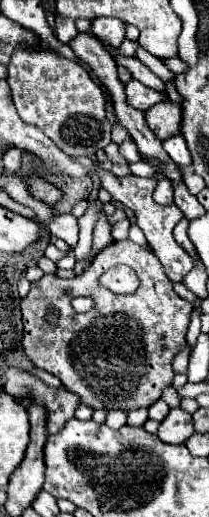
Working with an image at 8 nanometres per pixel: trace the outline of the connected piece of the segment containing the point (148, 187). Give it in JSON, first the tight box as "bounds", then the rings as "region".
{"bounds":[98,168,192,282],"region":[[[98,168],[98,180],[102,184],[104,190],[110,192],[110,196],[122,204],[126,204],[134,214],[136,214],[136,224],[142,228],[150,248],[154,250],[154,254],[158,256],[158,260],[162,262],[164,266],[164,272],[168,276],[170,282],[182,282],[184,276],[192,270],[192,258],[176,244],[174,236],[172,236],[172,228],[184,218],[184,214],[178,210],[176,204],[170,204],[170,206],[162,206],[162,204],[156,204],[152,200],[152,192],[156,188],[156,180],[152,178],[140,178],[140,176],[126,176],[126,178],[120,178],[120,176],[114,176],[112,172],[106,172],[102,168]]]}

